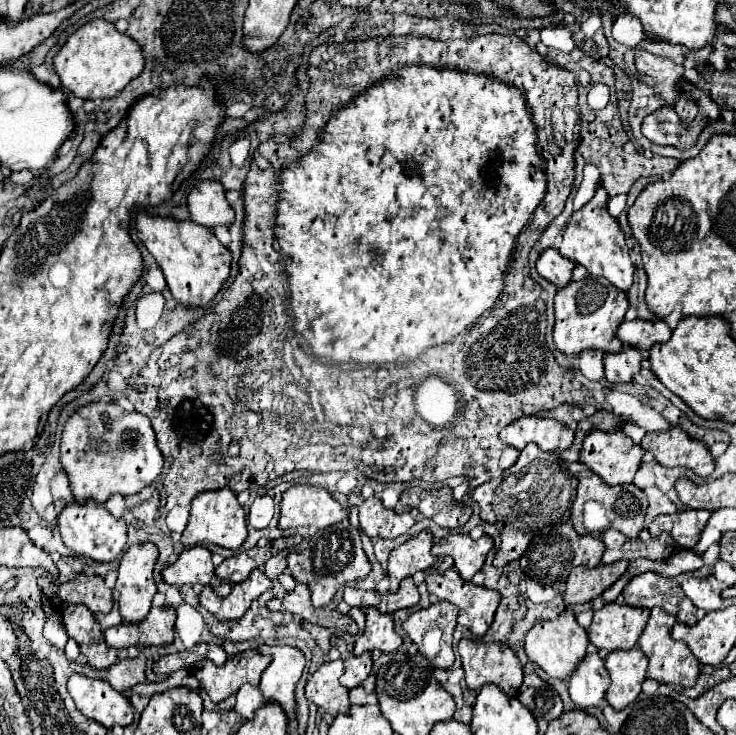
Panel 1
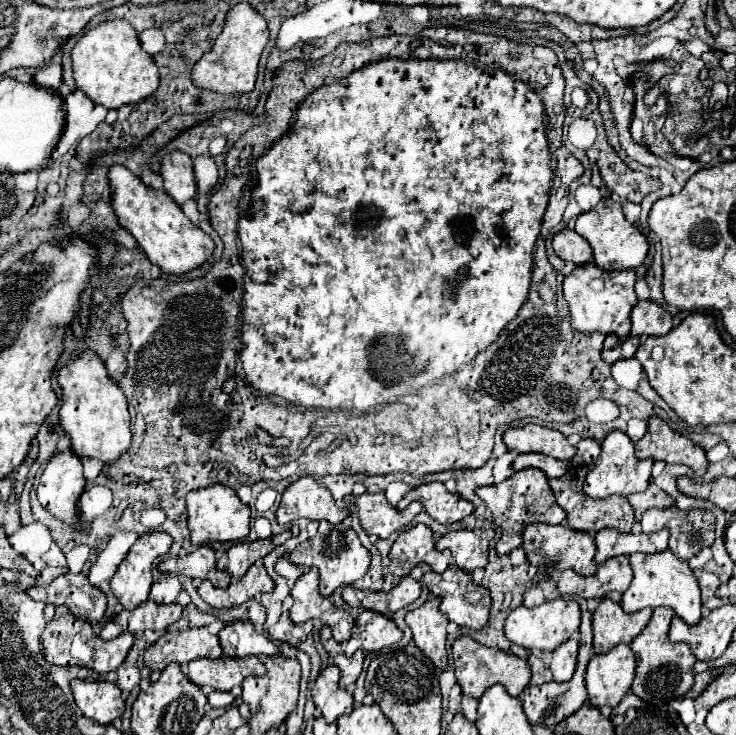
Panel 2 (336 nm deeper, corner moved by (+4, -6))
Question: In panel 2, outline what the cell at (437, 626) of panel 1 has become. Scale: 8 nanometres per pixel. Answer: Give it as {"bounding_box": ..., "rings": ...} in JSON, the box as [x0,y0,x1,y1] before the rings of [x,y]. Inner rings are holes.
{"bounding_box":[405,598,447,670],"rings":[[[431,598],[423,606],[407,612],[405,622],[413,630],[413,640],[421,652],[441,670],[447,670],[447,616],[439,610],[441,600]]]}

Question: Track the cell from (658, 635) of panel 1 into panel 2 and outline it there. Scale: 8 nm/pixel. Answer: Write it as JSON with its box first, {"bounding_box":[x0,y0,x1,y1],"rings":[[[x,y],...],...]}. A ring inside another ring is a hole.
{"bounding_box":[631,608,697,702],"rings":[[[655,608],[645,630],[639,636],[635,636],[631,642],[631,650],[635,652],[637,658],[637,674],[631,692],[645,702],[667,702],[673,698],[681,698],[693,686],[693,664],[697,658],[693,656],[687,644],[683,642],[673,644],[669,640],[667,632],[669,632],[671,618],[673,618],[673,610]]]}

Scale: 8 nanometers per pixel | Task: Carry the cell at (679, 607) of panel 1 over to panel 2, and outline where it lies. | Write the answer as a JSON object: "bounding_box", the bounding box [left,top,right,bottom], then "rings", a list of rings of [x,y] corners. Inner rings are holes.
{"bounding_box":[621,550,701,624],"rings":[[[669,550],[661,554],[631,554],[629,562],[633,568],[633,580],[621,598],[621,606],[625,612],[637,612],[647,606],[649,608],[667,606],[673,608],[675,614],[687,624],[697,624],[701,620],[699,584],[693,572],[689,570],[687,562],[677,560]]]}

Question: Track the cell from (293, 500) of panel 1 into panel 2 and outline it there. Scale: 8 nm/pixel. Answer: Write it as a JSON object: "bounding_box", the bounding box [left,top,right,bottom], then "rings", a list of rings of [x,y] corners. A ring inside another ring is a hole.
{"bounding_box":[277,476,347,526],"rings":[[[307,476],[295,480],[285,488],[281,504],[277,508],[277,522],[281,526],[299,518],[327,520],[331,524],[339,524],[347,516],[347,510],[335,506],[331,492]]]}

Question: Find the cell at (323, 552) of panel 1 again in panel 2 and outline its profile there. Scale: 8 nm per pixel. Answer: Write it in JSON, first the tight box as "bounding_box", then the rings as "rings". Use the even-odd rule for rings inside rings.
{"bounding_box":[295,522,371,596],"rings":[[[319,522],[319,530],[317,534],[299,546],[299,550],[295,552],[297,554],[297,562],[305,562],[307,566],[317,566],[319,568],[319,592],[323,596],[331,596],[335,588],[339,586],[347,586],[347,584],[353,584],[355,580],[363,578],[369,570],[369,562],[371,562],[371,556],[369,552],[363,548],[363,544],[359,542],[357,534],[351,530],[351,528],[345,528],[343,524],[329,524],[329,522]]]}

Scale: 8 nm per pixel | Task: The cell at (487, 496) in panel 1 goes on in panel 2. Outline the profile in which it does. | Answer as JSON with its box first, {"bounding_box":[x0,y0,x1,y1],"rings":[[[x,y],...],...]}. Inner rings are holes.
{"bounding_box":[475,468,565,556],"rings":[[[537,468],[519,470],[499,484],[477,488],[475,494],[485,502],[487,510],[491,512],[493,524],[501,530],[501,538],[495,544],[495,550],[499,556],[505,556],[513,548],[519,548],[523,544],[525,526],[529,526],[533,522],[561,524],[565,520],[565,510],[555,502],[555,496],[553,496],[553,490],[547,482],[547,476],[543,476],[543,472]]]}

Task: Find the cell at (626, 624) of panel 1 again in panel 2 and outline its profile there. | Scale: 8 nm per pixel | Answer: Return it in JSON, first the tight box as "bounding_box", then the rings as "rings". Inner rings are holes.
{"bounding_box":[593,598,651,654],"rings":[[[603,598],[593,612],[593,650],[605,654],[617,644],[631,644],[631,640],[647,626],[651,612],[651,608],[643,608],[635,614],[627,614],[619,602]]]}

